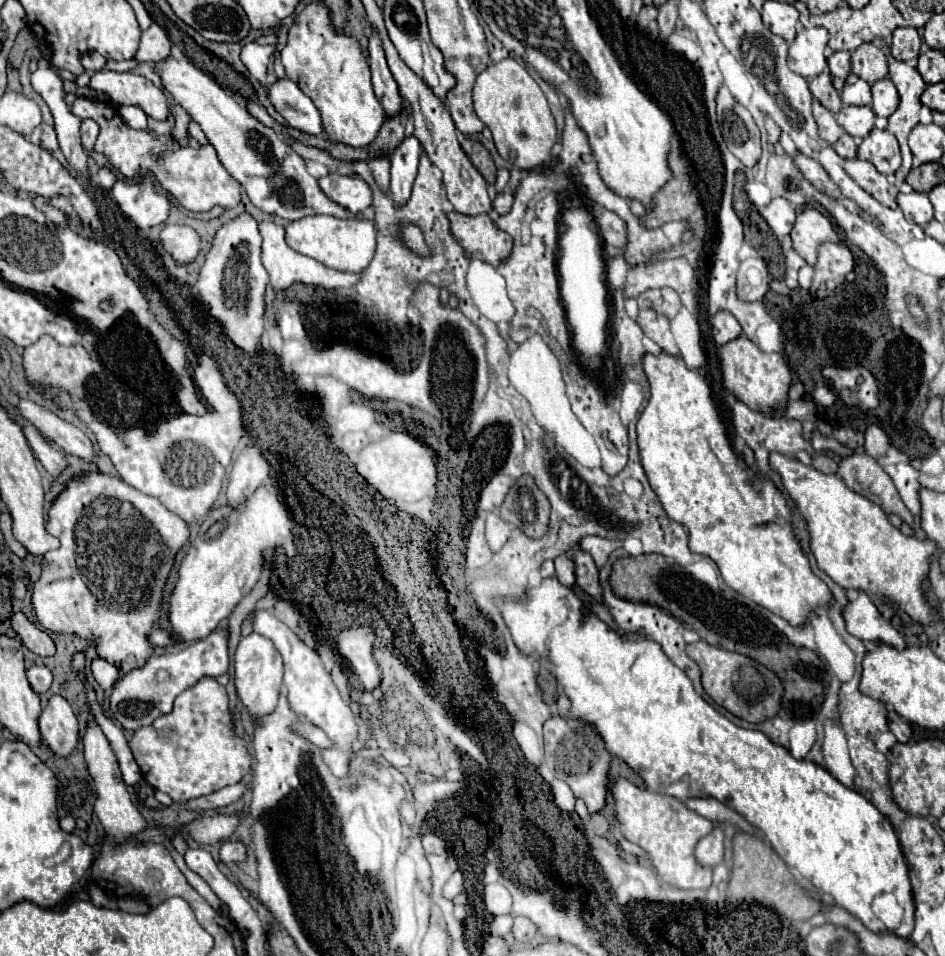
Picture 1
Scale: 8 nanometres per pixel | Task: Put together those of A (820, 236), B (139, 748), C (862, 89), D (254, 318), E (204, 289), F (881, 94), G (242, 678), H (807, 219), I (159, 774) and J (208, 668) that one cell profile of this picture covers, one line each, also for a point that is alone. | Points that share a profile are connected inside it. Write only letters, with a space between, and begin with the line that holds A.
A H
B I
C
D E
F
G
J

